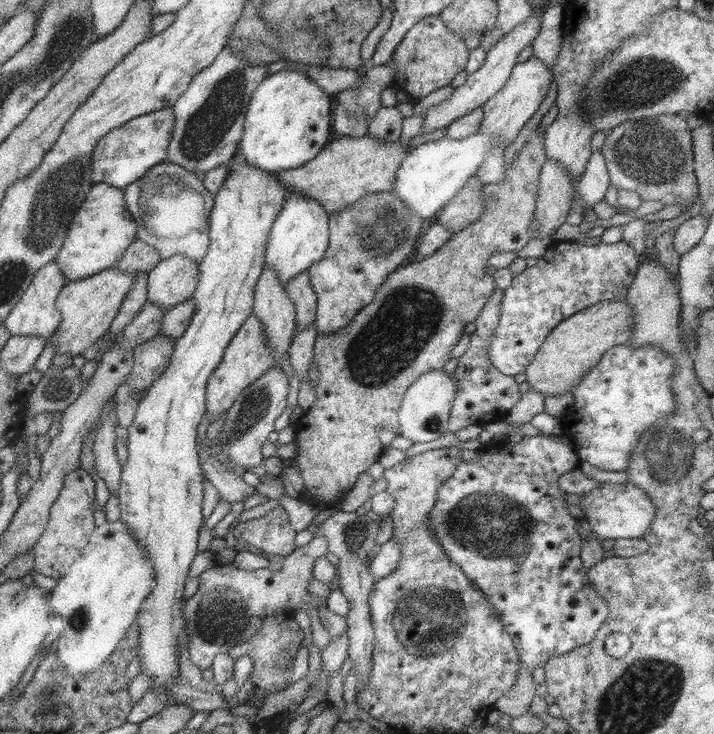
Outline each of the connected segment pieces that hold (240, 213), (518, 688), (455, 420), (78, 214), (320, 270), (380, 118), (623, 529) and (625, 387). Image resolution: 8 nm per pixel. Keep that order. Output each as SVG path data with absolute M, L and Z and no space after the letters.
M238 147L229 162L229 174L225 183L214 195L214 204L209 214L209 247L205 257L198 263L199 279L191 300L195 309L188 326L173 343L173 351L169 363L163 373L157 377L151 386L139 399L135 416L127 429L126 449L128 452L125 464L120 473L118 507L121 520L143 552L149 556L155 568L155 587L147 594L136 616L139 643L137 643L137 658L140 672L151 678L148 692L167 693L175 685L179 685L179 648L187 642L187 629L183 619L184 584L189 572L189 564L197 554L197 532L203 524L201 502L203 498L203 476L198 462L198 447L195 445L197 424L201 422L205 412L205 385L207 378L217 367L223 356L225 347L252 314L254 286L263 270L264 244L267 234L281 211L285 202L284 188L277 181L275 173L265 172L249 166L243 160L243 154Z
M521 661L518 662L515 681L507 693L495 700L494 709L509 715L511 718L517 718L523 714L529 713L529 704L535 696L535 686L531 672Z
M495 288L487 303L481 307L481 311L473 321L474 332L469 336L469 347L457 358L457 366L450 374L451 380L455 382L455 397L451 403L447 425L447 430L450 432L455 432L469 424L483 427L487 422L493 422L493 420L503 421L507 412L520 399L521 392L519 392L519 386L513 376L499 372L487 360L487 347L489 347L489 341L493 335L492 331L497 327L499 321L502 298L503 290Z
M93 183L85 199L72 215L54 264L65 280L83 280L110 268L123 257L126 247L136 237L136 225L126 210L122 189Z
M391 192L370 193L360 197L343 211L328 216L328 246L323 257L306 271L309 284L317 298L314 328L316 335L326 336L348 326L359 309L367 306L379 285L390 272L412 260L414 250L420 240L421 220L408 214L404 205Z
M397 105L381 106L369 124L367 124L366 134L381 140L381 142L397 142L400 140L401 123L403 116L399 112Z
M601 482L597 487L579 497L579 508L589 523L590 532L599 538L630 539L641 538L649 532L655 506L643 490L631 483L610 484Z
M628 343L607 349L599 362L569 390L573 404L559 419L560 433L573 440L580 462L603 471L622 472L643 429L673 413L671 373L675 360L655 346L631 348Z

